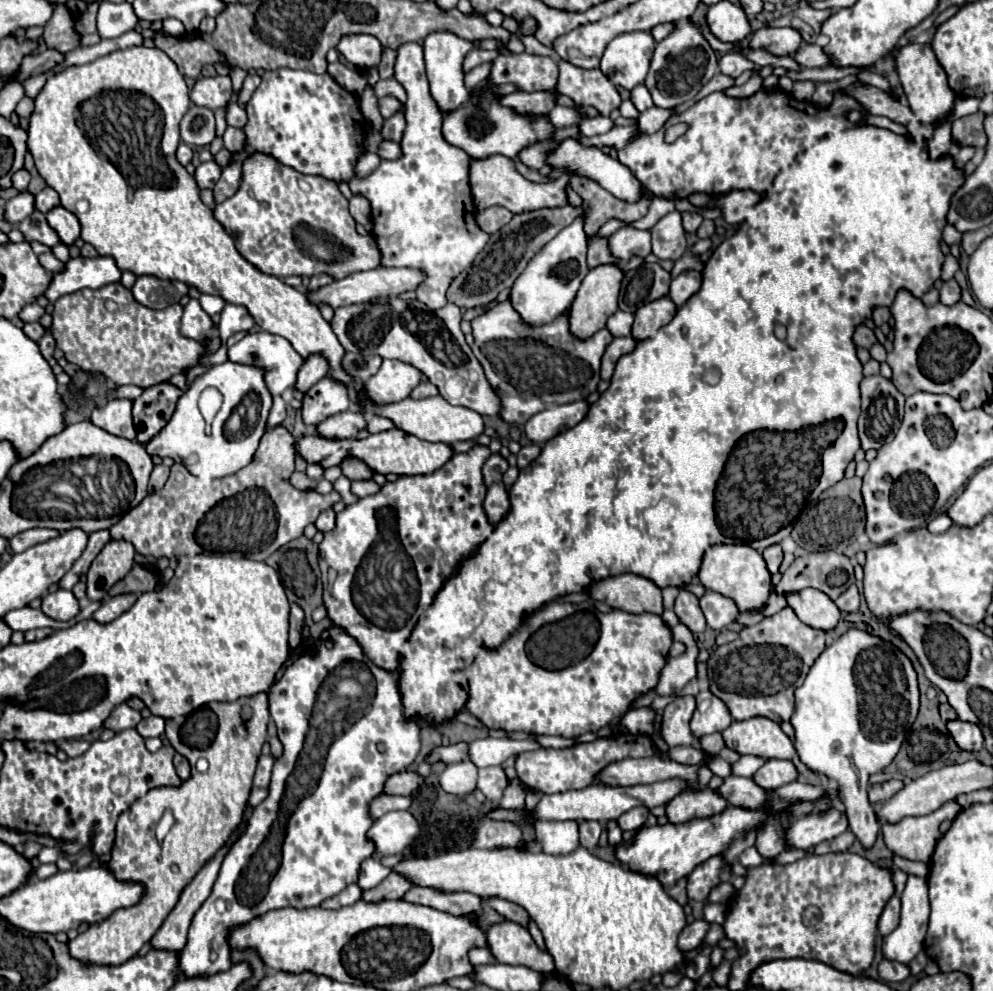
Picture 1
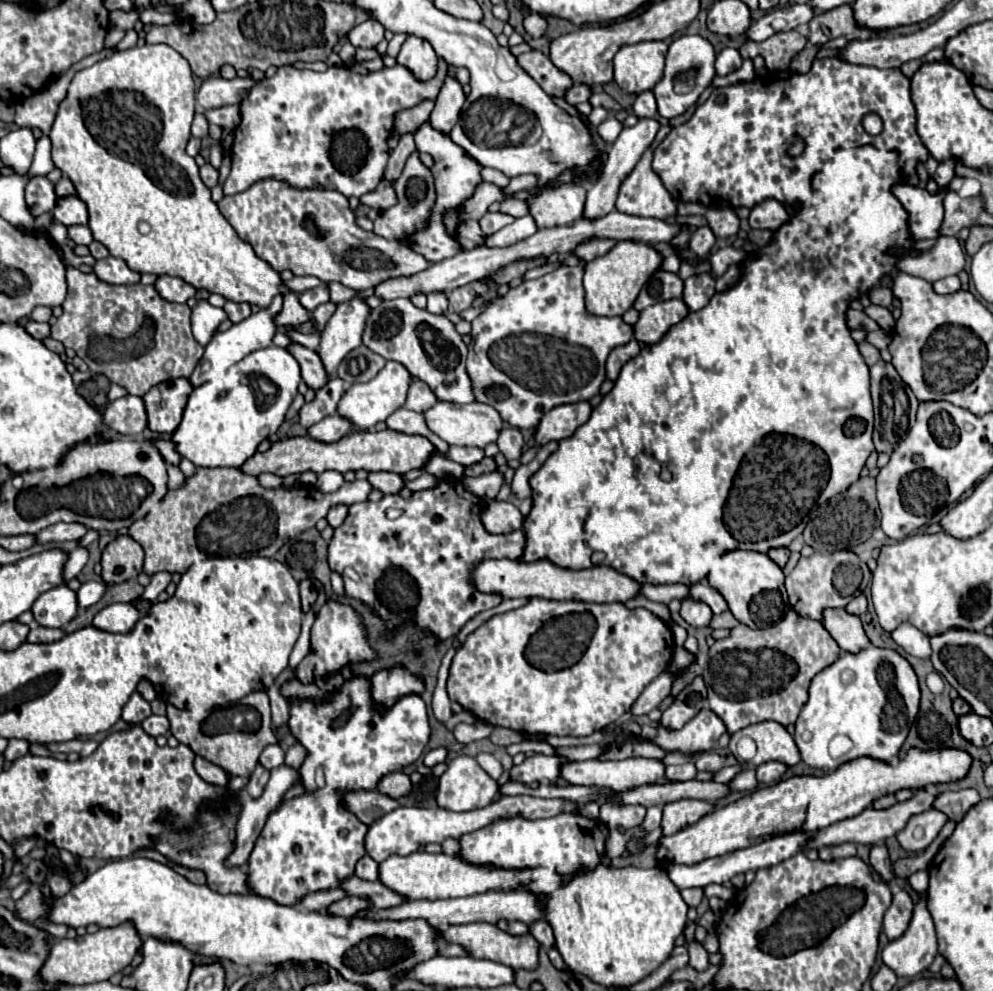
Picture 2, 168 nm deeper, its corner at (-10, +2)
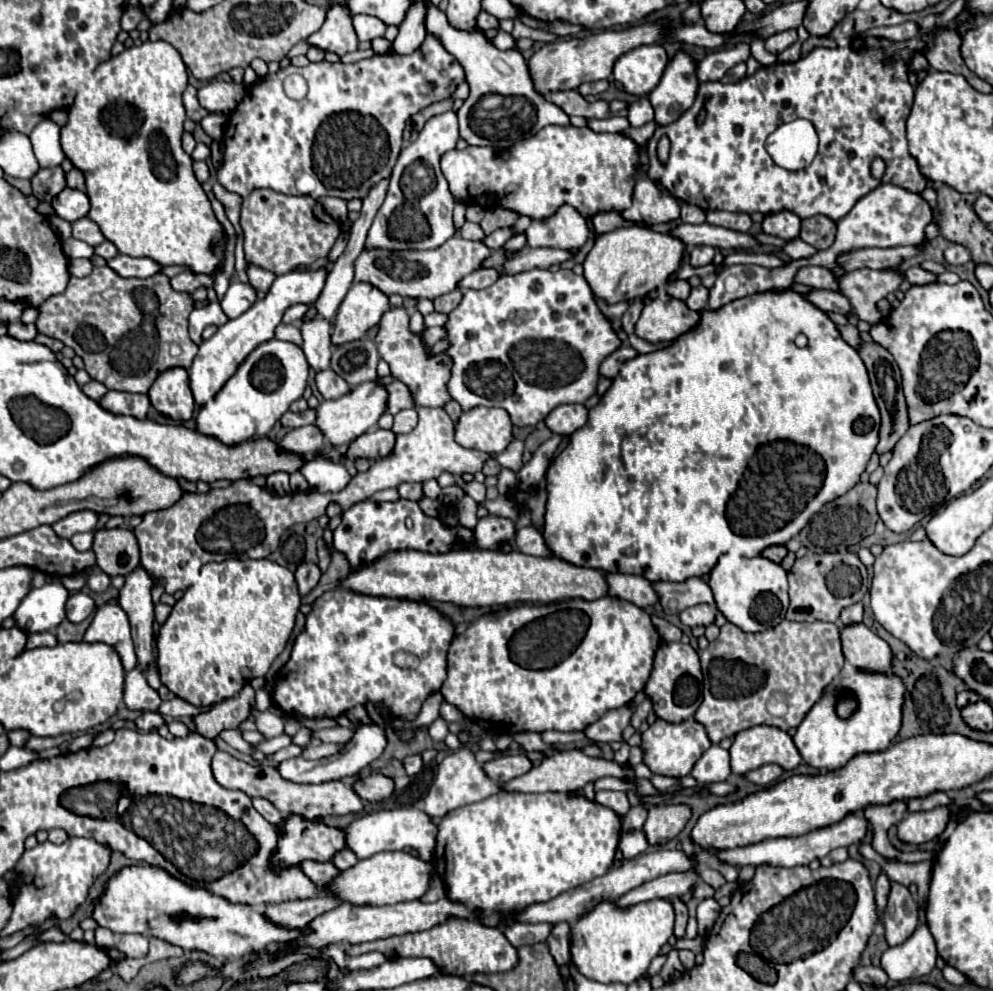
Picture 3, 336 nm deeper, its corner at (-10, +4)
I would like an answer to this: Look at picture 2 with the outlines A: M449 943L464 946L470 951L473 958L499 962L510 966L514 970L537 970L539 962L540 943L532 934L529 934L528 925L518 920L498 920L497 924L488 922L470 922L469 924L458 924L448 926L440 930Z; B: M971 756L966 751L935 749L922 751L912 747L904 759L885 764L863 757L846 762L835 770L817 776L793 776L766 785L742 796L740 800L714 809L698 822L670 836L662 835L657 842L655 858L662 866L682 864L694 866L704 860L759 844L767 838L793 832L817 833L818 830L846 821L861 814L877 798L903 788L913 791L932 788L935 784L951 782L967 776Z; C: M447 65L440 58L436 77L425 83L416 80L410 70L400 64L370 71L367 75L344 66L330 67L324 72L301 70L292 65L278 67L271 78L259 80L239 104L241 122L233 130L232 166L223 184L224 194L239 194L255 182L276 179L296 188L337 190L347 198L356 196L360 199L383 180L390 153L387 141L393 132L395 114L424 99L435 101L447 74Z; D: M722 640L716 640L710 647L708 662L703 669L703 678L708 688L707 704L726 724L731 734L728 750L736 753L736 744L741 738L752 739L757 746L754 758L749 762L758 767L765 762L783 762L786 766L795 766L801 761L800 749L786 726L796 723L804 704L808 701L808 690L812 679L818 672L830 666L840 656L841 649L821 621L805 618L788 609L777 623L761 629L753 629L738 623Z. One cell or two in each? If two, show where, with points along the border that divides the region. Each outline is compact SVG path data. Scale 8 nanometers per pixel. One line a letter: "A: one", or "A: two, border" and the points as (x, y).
A: two, border (495, 924), (497, 927), (512, 934), (528, 933)
B: one
C: one
D: two, border (785, 727), (773, 719), (766, 719), (746, 725), (731, 734)

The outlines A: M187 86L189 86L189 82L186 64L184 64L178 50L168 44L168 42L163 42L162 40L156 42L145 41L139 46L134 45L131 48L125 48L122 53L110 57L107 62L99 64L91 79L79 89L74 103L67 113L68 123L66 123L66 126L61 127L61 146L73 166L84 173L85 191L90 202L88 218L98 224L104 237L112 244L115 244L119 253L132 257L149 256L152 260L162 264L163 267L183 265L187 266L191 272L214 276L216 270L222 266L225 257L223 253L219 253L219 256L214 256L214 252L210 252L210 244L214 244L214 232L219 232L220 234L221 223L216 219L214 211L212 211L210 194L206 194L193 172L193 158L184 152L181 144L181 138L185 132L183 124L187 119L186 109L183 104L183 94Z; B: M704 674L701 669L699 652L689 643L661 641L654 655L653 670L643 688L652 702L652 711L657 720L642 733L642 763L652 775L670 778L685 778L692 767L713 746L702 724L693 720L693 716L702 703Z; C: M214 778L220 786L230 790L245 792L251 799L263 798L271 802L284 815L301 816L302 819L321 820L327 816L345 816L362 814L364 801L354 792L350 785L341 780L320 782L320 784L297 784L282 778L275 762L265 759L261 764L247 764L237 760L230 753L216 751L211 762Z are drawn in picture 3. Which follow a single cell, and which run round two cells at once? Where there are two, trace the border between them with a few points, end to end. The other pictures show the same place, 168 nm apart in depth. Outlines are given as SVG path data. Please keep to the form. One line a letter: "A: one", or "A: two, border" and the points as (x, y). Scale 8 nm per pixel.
A: one
B: two, border (692, 717), (677, 723), (661, 718), (658, 719)
C: one

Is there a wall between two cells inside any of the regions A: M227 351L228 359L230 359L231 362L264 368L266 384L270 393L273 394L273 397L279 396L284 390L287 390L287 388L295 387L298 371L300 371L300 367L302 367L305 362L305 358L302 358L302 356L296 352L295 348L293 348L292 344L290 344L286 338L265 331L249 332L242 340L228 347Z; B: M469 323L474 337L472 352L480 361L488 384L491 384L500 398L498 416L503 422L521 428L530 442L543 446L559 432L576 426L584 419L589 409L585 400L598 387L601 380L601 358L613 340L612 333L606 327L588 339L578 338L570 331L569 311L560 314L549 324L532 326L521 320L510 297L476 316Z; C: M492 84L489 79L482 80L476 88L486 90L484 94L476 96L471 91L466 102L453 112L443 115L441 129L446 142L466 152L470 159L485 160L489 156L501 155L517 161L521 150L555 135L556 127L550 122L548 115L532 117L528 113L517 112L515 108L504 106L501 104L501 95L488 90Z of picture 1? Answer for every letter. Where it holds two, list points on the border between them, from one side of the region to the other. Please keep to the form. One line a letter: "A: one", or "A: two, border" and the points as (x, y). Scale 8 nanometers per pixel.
A: one
B: two, border (584, 401), (580, 398), (569, 403), (547, 407), (535, 413), (521, 428)
C: one

